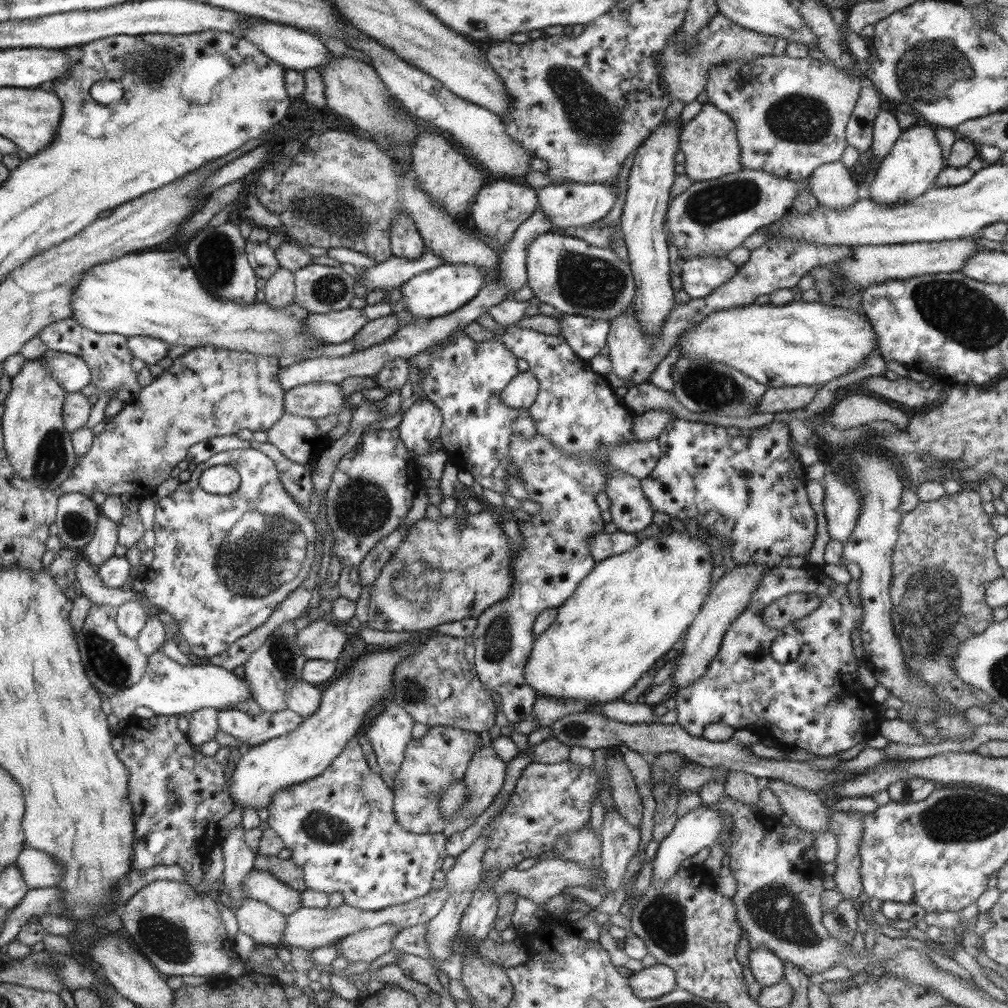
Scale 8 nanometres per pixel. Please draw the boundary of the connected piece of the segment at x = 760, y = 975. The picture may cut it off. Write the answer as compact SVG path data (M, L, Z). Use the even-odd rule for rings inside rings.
M755 948L747 954L747 960L749 960L749 970L753 972L761 988L775 986L781 982L781 976L785 974L785 966L773 952L765 948Z

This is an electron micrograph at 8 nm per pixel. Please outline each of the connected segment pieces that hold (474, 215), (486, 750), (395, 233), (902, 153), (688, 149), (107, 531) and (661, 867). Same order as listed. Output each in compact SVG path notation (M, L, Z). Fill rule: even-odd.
M495 178L495 182L489 182L487 186L483 186L477 192L473 204L469 206L469 216L473 220L475 230L479 234L495 238L499 242L499 250L501 250L503 244L509 242L509 238L513 236L517 226L531 218L531 214L537 210L537 204L539 204L537 202L537 190L533 190L533 188L525 186L525 184Z
M481 746L469 760L465 776L461 778L469 790L469 800L461 806L457 816L445 824L443 834L449 838L455 832L463 832L473 820L493 804L495 796L505 784L507 764L499 758L493 746Z
M395 212L395 218L391 218L391 254L397 258L415 260L421 256L423 248L425 244L413 218L405 212Z
M915 124L899 136L899 140L893 144L891 152L883 158L881 168L875 176L875 182L871 182L871 186L869 186L867 196L873 202L883 204L883 206L901 204L901 202L907 204L909 200L919 198L933 186L939 172L943 170L941 160L943 158L941 158L941 148L935 138L935 130Z
M705 104L701 112L681 128L679 132L679 152L685 154L685 174L693 182L707 182L707 180L721 180L723 176L735 174L743 170L741 164L741 148L737 140L737 128L733 120L717 110L711 104Z
M99 516L95 534L91 542L83 548L85 562L89 562L93 568L99 568L101 564L105 564L105 560L113 558L115 554L117 538L119 538L119 524L115 524L107 516Z
M701 806L701 808L695 808L695 810L687 812L687 814L683 814L675 822L671 834L659 842L659 850L657 850L655 860L653 860L651 882L665 884L677 872L677 868L681 868L681 860L691 858L693 854L697 854L699 850L703 850L707 846L711 848L717 842L717 838L723 832L723 828L725 828L725 820L715 810L711 810L709 806Z

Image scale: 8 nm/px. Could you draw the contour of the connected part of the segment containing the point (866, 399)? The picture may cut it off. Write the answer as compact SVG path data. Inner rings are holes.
M847 390L845 400L841 400L831 410L833 430L847 430L847 428L857 428L857 426L875 426L877 422L889 422L899 432L903 432L907 426L907 416L899 408L889 408L887 404L881 404L867 394L855 394L849 390Z

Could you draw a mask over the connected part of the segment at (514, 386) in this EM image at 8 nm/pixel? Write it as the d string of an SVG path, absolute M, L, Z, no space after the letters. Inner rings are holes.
M527 370L511 378L511 382L499 394L499 400L513 410L529 410L537 398L537 392L539 392L539 382L535 380L535 374Z

